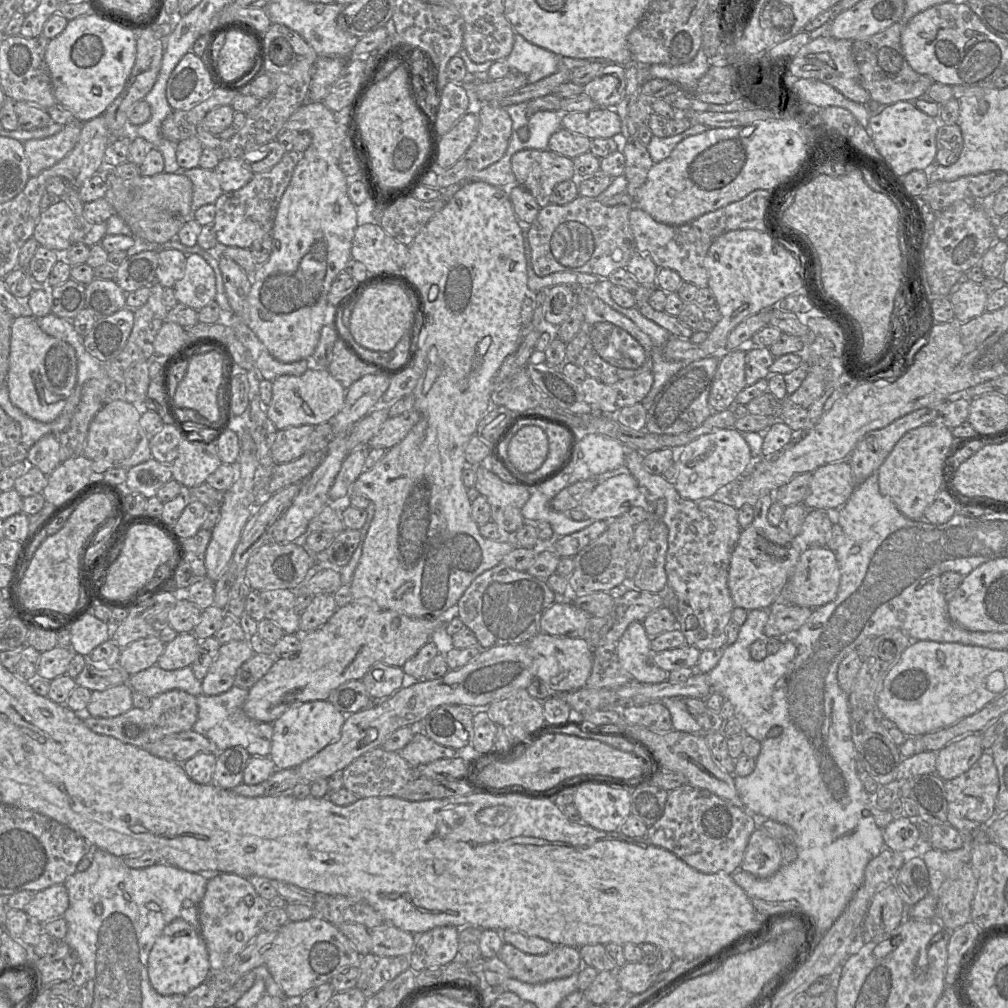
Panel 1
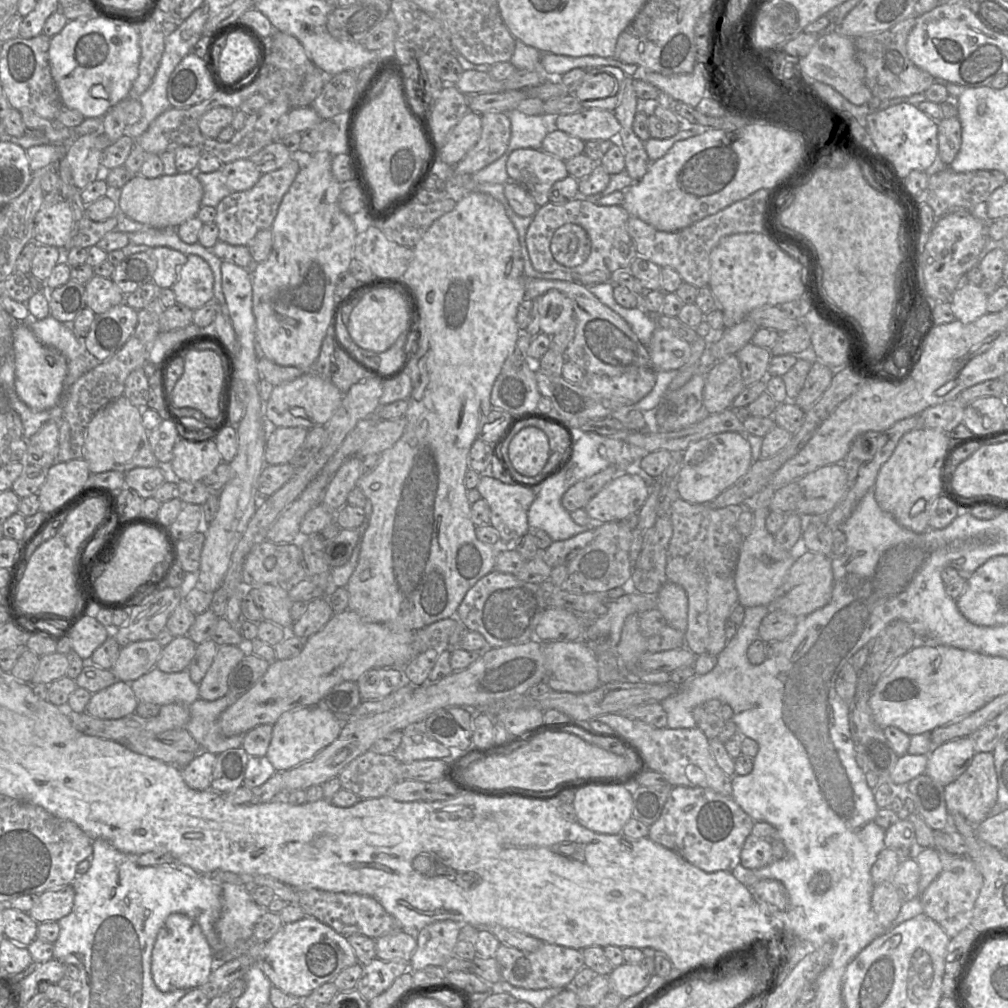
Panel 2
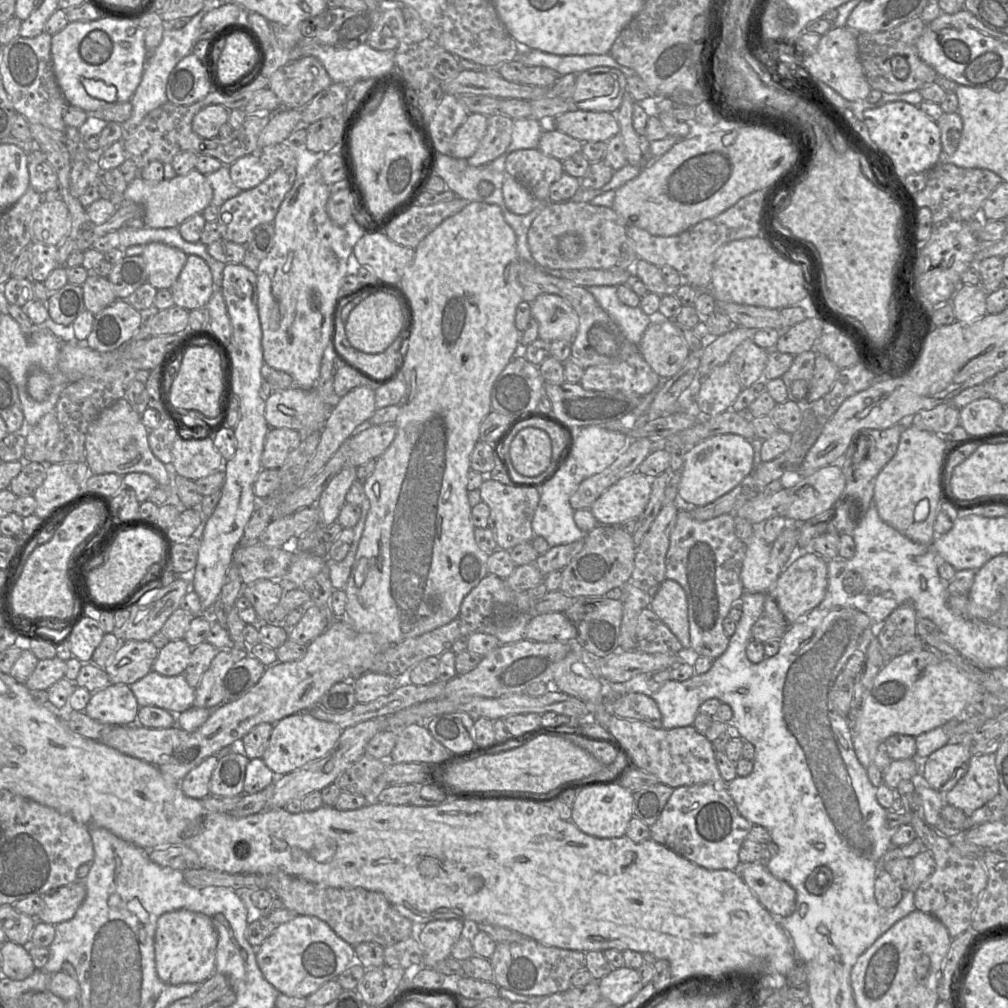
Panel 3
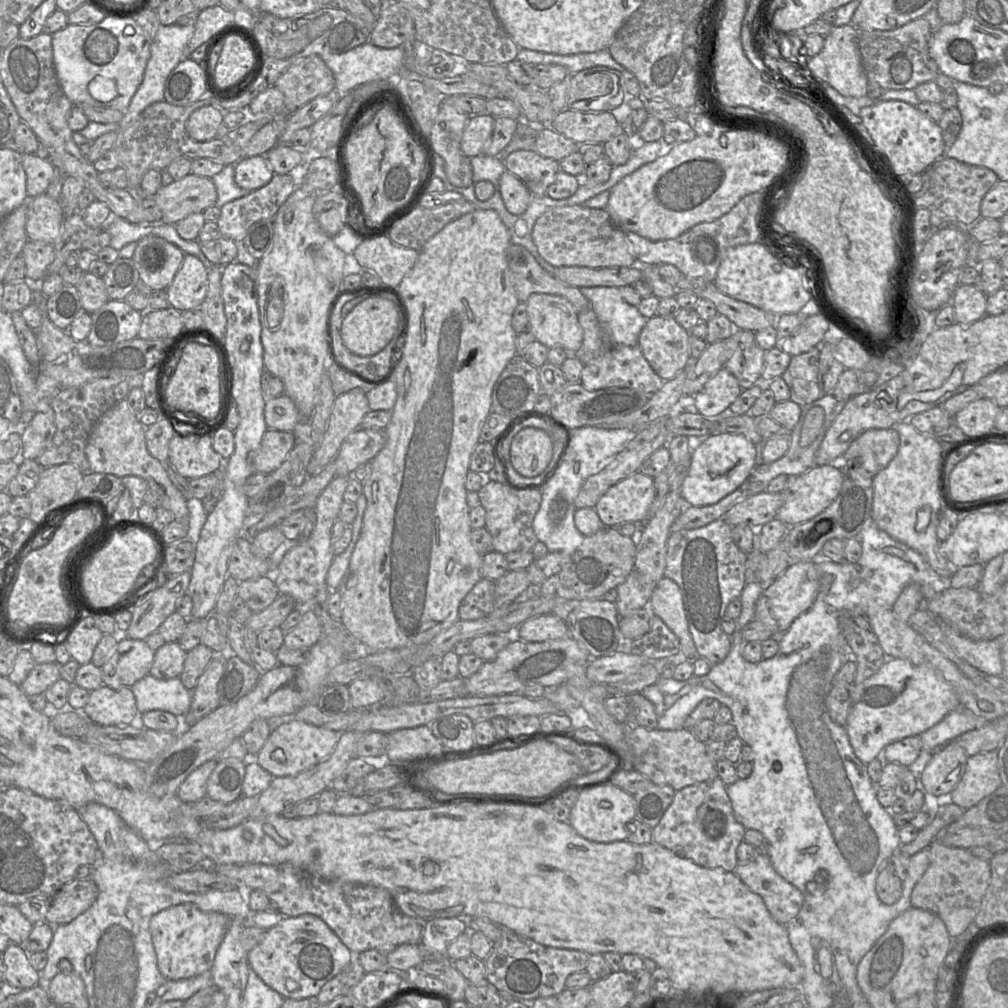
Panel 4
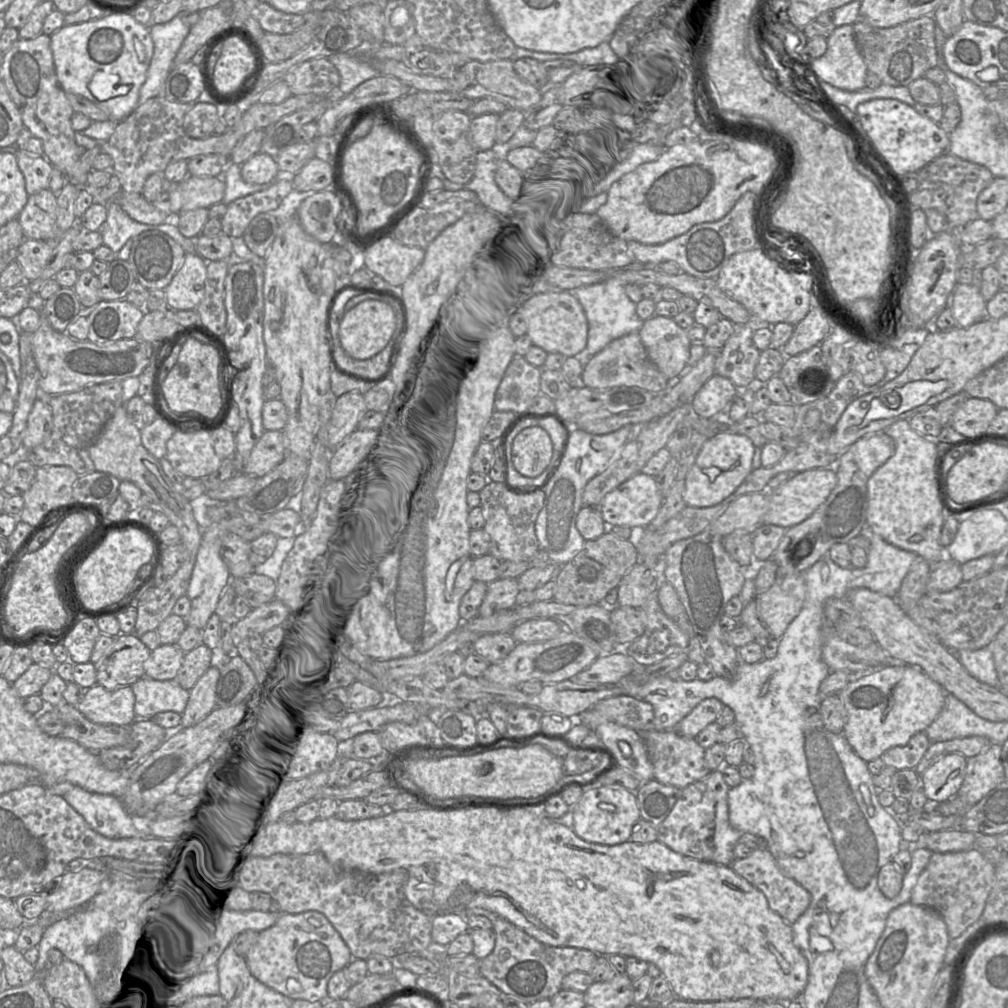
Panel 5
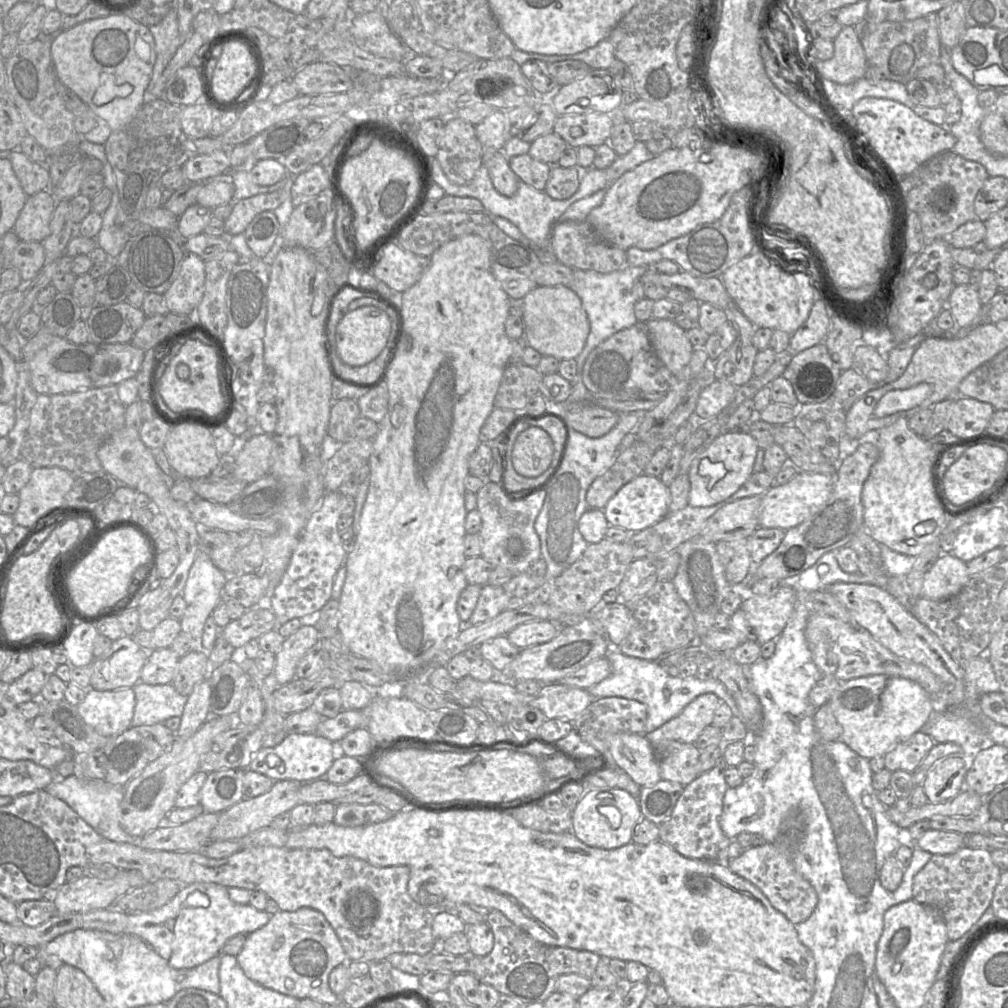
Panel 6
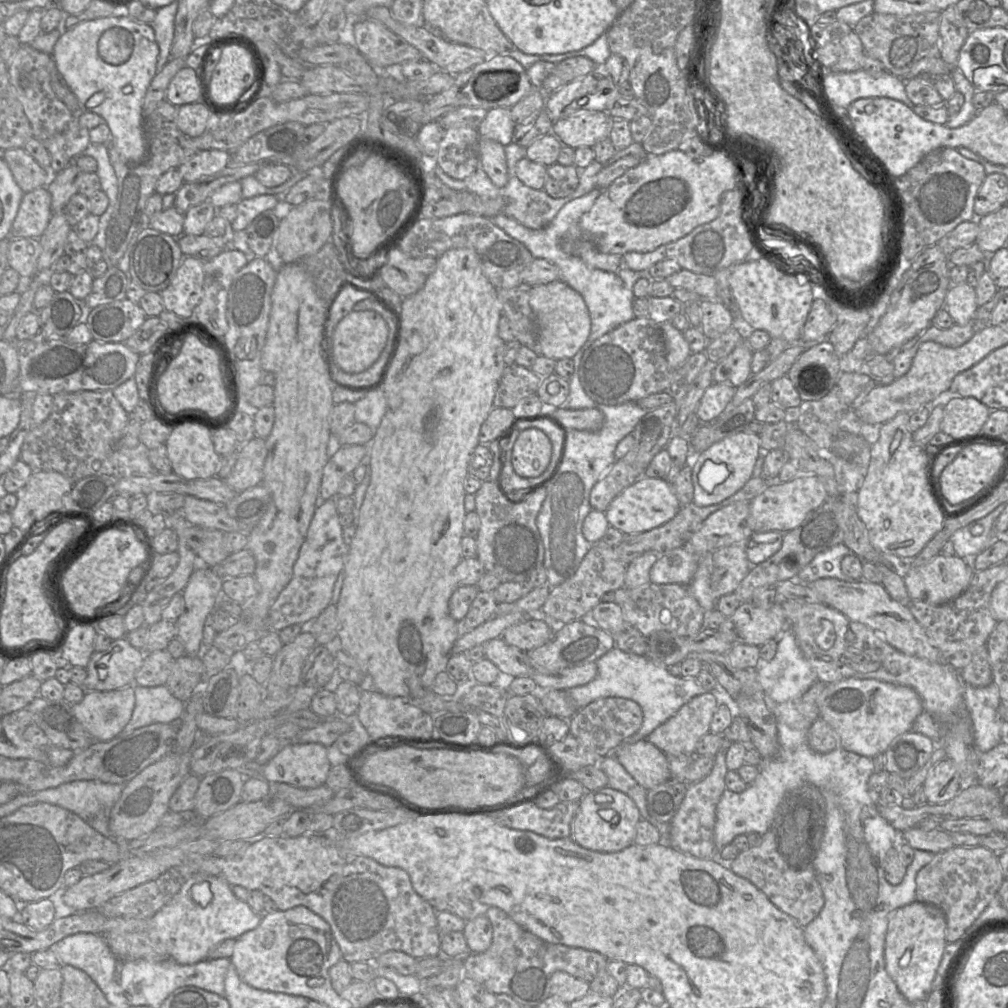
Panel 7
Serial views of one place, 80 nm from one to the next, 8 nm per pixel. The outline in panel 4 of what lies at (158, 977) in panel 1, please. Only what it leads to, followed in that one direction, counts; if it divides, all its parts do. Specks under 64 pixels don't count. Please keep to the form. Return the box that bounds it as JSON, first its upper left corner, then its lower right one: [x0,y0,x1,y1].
[149,903,230,980]

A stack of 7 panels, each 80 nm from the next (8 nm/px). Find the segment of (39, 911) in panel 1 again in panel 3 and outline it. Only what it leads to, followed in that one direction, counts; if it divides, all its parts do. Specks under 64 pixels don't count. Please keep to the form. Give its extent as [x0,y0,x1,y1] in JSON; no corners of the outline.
[37,880,86,925]

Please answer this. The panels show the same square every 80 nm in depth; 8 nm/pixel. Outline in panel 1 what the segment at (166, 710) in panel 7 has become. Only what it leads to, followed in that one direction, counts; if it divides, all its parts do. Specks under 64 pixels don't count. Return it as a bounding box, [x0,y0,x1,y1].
[128,665,203,699]

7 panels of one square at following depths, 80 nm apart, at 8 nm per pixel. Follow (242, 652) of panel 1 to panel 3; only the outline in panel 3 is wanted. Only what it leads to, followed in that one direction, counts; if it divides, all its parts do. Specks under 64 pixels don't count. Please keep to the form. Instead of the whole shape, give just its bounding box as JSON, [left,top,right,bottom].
[195,649,236,708]

